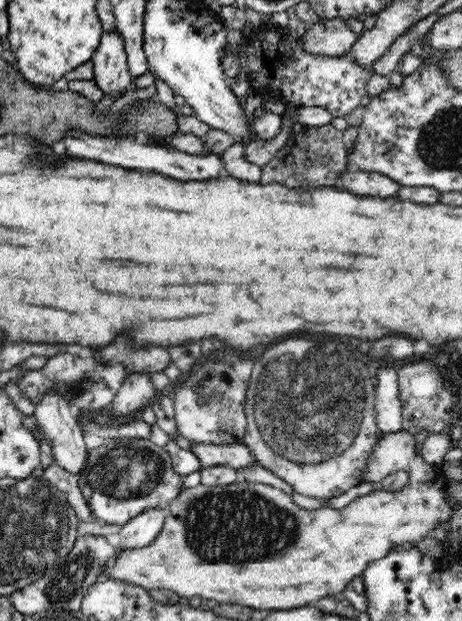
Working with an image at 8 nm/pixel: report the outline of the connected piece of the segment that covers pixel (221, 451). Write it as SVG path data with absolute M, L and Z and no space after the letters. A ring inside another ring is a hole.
M236 441L230 445L200 442L192 446L191 452L204 468L224 464L238 471L240 468L260 466L243 442Z

